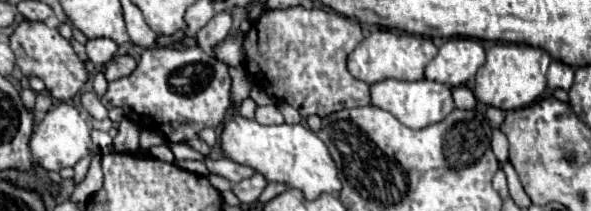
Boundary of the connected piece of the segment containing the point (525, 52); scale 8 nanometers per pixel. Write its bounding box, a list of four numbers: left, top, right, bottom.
[475,43,551,109]

